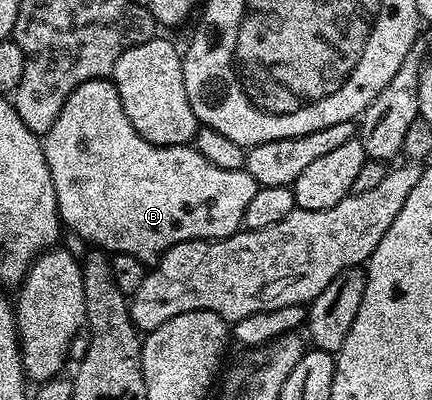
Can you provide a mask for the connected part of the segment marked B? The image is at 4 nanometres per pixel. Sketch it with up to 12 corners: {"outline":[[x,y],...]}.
{"outline":[[109,78],[41,136],[67,232],[157,264],[227,239],[258,192],[154,147]]}

